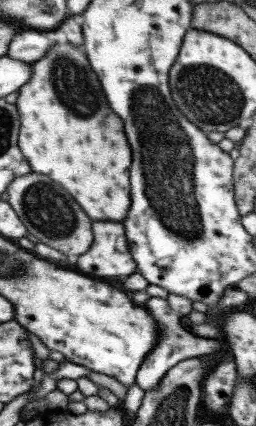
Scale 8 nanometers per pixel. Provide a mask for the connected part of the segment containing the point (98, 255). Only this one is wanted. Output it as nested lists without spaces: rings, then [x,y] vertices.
[[[93,222],[93,244],[81,254],[75,266],[93,276],[129,276],[136,266],[129,254],[120,222]]]

